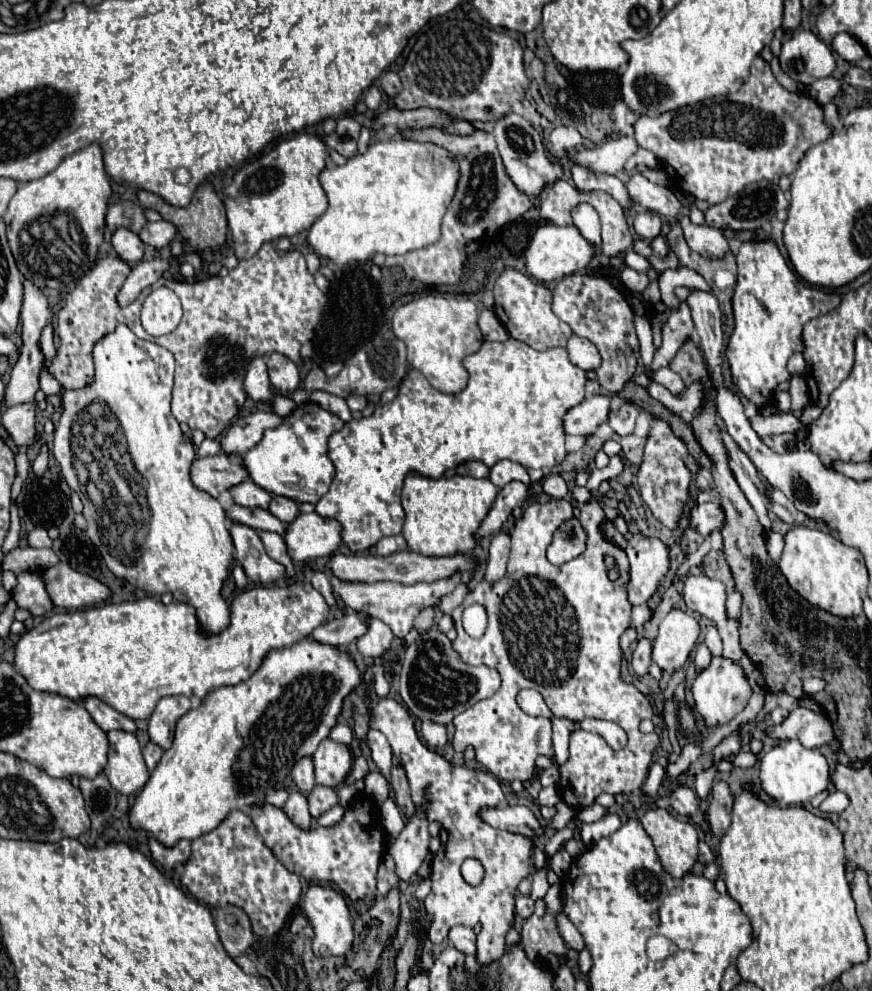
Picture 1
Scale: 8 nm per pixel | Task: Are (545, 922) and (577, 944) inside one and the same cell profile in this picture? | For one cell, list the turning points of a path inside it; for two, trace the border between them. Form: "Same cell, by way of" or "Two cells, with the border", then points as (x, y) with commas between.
Two cells, with the border (555, 916), (559, 934), (563, 937), (563, 940), (566, 942), (566, 947), (568, 947), (568, 949)

